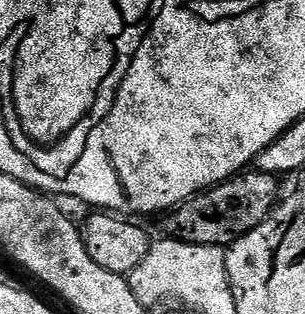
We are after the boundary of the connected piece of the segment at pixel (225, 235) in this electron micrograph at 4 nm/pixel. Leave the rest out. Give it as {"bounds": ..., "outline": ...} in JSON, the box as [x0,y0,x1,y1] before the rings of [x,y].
{"bounds":[165,169,279,248],"outline":[[[247,169],[207,191],[199,191],[197,195],[175,207],[165,216],[165,234],[169,238],[192,245],[229,248],[240,237],[252,233],[252,229],[256,229],[256,225],[267,219],[270,212],[278,206],[278,183],[279,176],[257,169]]]}

